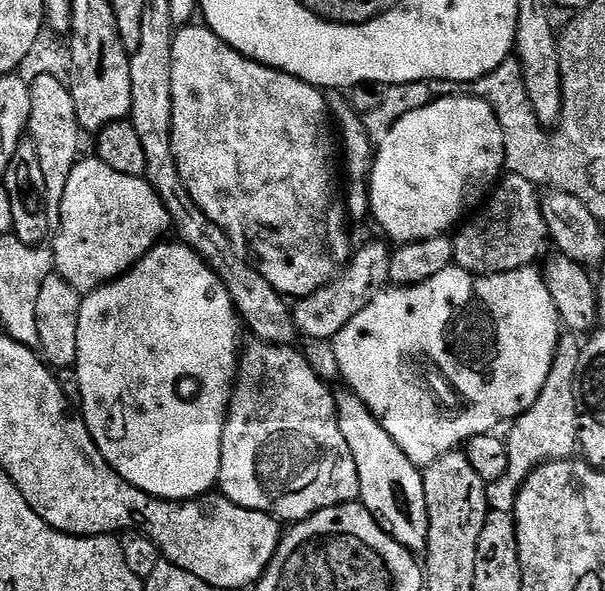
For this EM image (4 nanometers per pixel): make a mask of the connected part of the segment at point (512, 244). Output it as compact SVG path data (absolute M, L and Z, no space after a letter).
M509 171L493 187L483 207L455 233L452 240L455 267L477 276L493 276L535 265L544 243L547 245L550 240L543 220L541 197L537 185L522 178L519 171Z

